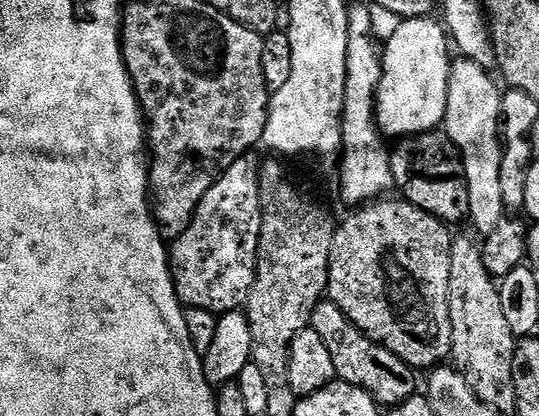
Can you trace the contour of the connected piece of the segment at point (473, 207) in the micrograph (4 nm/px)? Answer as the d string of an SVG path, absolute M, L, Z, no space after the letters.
M457 57L449 65L447 85L447 113L443 130L449 140L457 146L461 163L467 177L467 201L469 202L468 222L481 237L489 235L507 212L503 205L503 193L499 190L499 169L501 168L501 148L499 134L501 126L502 88L493 84L494 76L484 71L474 59Z

